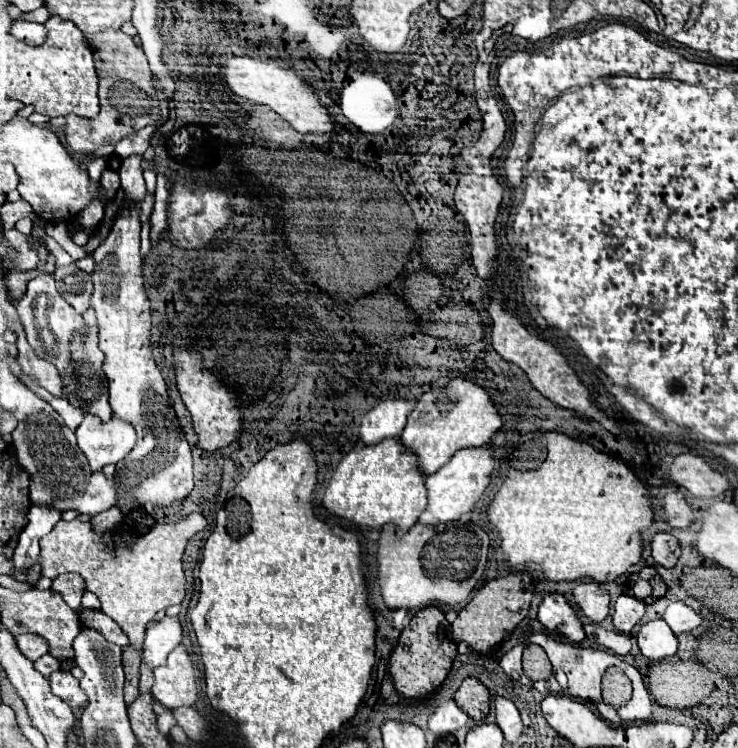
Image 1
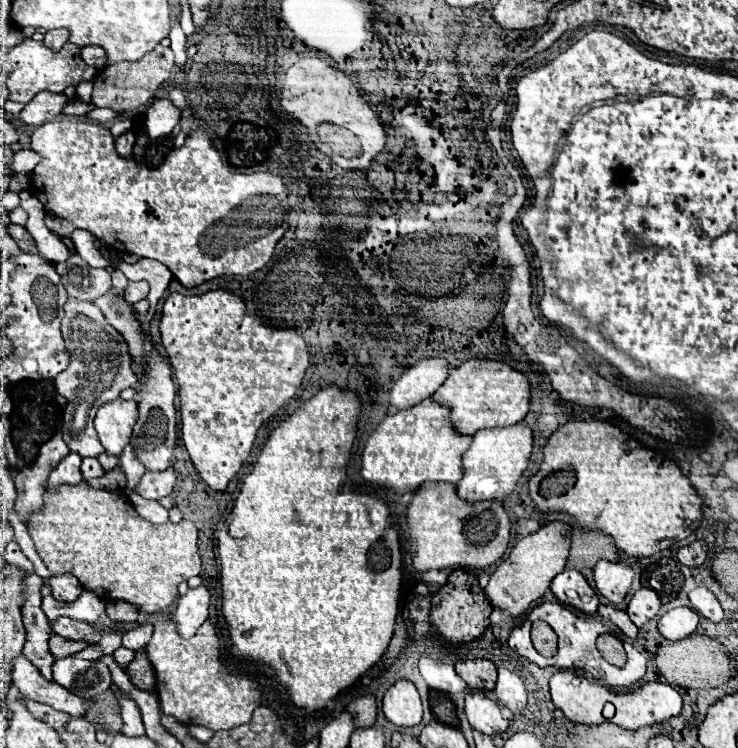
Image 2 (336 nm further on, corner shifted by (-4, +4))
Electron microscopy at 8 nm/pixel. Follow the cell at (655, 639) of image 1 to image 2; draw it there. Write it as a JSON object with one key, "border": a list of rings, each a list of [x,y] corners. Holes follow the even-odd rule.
{"border":[[[676,607],[664,613],[658,621],[658,631],[670,641],[688,637],[690,633],[696,631],[696,627],[698,627],[698,613],[690,607]]]}

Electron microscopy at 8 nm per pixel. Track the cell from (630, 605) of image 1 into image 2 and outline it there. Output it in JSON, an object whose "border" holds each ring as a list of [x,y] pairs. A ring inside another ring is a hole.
{"border":[[[642,587],[632,595],[632,599],[626,607],[626,613],[630,615],[630,619],[636,627],[642,627],[644,623],[648,623],[650,619],[654,619],[658,615],[660,607],[662,607],[662,601],[656,595],[656,591]]]}

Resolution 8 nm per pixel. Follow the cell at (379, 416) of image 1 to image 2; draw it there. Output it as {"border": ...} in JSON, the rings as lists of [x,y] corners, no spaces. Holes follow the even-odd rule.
{"border":[[[420,359],[398,379],[390,391],[390,403],[394,409],[410,409],[420,401],[432,397],[436,389],[446,381],[450,363],[446,359]]]}

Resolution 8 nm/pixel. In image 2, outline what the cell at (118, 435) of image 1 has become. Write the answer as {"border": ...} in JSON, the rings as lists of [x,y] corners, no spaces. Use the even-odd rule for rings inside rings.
{"border":[[[118,397],[114,401],[104,403],[98,409],[94,417],[94,429],[108,455],[122,453],[124,445],[128,445],[132,437],[132,427],[136,421],[138,421],[136,401],[124,401]]]}

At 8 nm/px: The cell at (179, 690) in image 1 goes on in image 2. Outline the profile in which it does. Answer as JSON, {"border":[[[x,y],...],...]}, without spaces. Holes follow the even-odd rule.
{"border":[[[164,619],[162,623],[154,625],[154,635],[150,639],[150,643],[146,645],[146,653],[150,657],[150,663],[156,671],[156,691],[158,691],[158,699],[162,697],[162,711],[166,715],[176,717],[180,723],[184,725],[204,725],[210,727],[214,731],[220,729],[232,729],[238,725],[244,725],[246,721],[252,719],[254,709],[260,705],[260,685],[256,683],[254,677],[250,677],[248,673],[242,671],[234,671],[234,675],[228,673],[228,669],[222,665],[220,661],[220,639],[214,631],[214,625],[210,621],[206,621],[194,637],[190,639],[182,639],[178,635],[176,623],[172,619]]]}

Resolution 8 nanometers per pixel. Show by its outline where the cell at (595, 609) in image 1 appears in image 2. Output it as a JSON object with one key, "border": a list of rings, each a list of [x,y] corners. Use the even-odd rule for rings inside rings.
{"border":[[[598,561],[594,567],[594,581],[598,591],[610,603],[618,605],[624,601],[632,587],[634,569],[624,561]]]}

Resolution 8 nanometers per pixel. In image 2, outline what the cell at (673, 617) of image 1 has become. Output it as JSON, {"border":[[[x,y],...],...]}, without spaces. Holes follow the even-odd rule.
{"border":[[[704,585],[696,587],[696,589],[690,591],[688,597],[690,597],[692,609],[696,609],[702,617],[706,617],[714,623],[718,623],[722,619],[722,607],[720,607],[718,599],[714,597],[714,593],[708,587],[704,587]]]}

